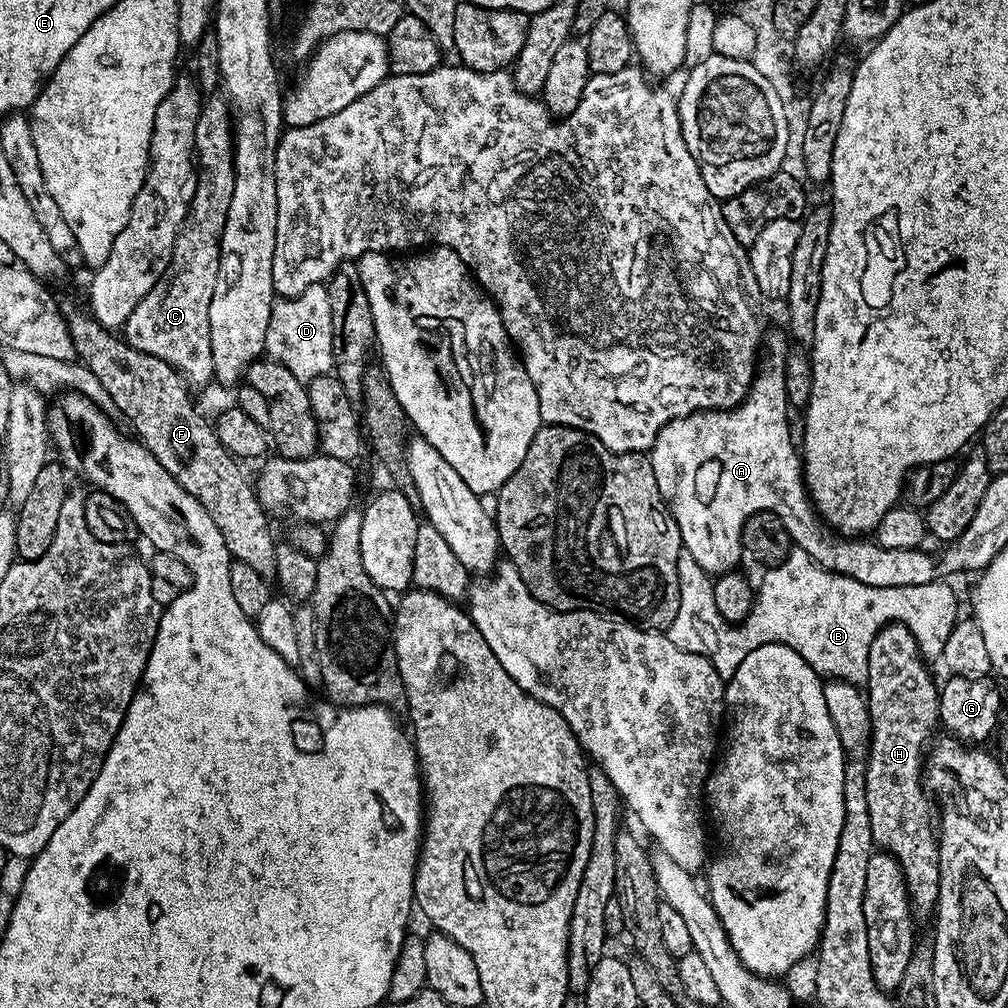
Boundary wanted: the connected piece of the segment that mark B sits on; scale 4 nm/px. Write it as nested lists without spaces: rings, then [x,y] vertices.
[[[793,547],[788,557],[773,568],[764,572],[760,586],[755,589],[755,600],[745,620],[733,626],[720,616],[715,609],[712,597],[713,581],[708,573],[703,572],[690,558],[690,554],[681,551],[678,558],[678,582],[680,583],[680,605],[674,622],[666,629],[666,635],[674,646],[687,652],[701,652],[718,670],[718,674],[726,682],[742,666],[742,658],[750,654],[750,650],[758,650],[758,646],[767,644],[785,644],[790,646],[807,662],[816,675],[821,678],[845,680],[857,686],[867,685],[868,655],[874,638],[887,624],[905,624],[914,634],[925,661],[939,661],[946,650],[946,638],[950,638],[950,630],[954,630],[958,619],[956,613],[956,596],[941,582],[933,582],[926,586],[866,586],[849,576],[831,572],[824,568],[806,550]]]

